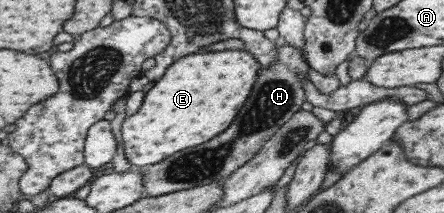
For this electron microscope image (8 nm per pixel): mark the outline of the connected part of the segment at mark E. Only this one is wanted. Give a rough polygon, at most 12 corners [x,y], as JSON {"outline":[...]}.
{"outline":[[241,47],[177,61],[123,124],[133,167],[207,143],[262,77]]}

